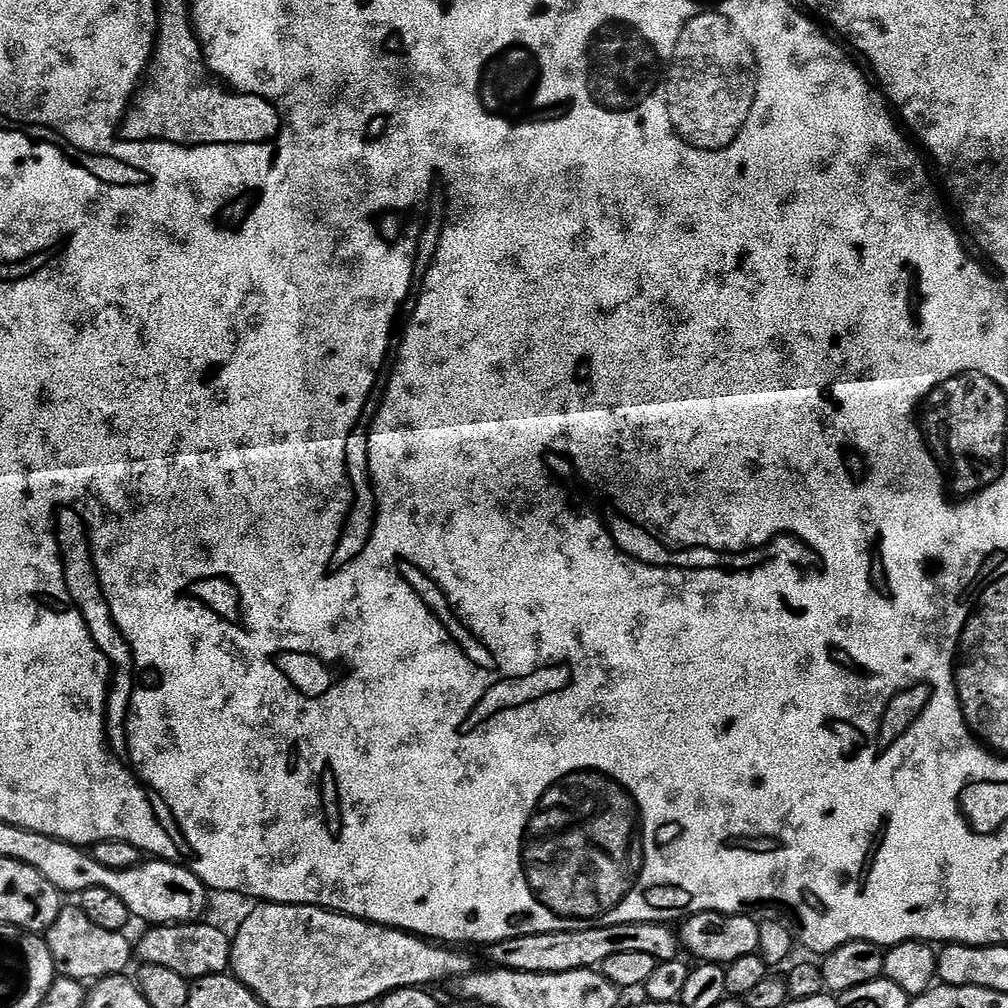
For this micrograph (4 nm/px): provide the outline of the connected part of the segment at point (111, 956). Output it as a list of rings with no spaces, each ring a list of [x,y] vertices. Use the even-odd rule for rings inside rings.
[[[79,906],[61,907],[58,918],[54,918],[46,933],[48,949],[56,963],[57,973],[81,982],[95,982],[127,973],[128,963],[134,960],[134,944],[126,937],[124,932],[101,930],[99,926],[94,926],[94,922],[82,914]]]

